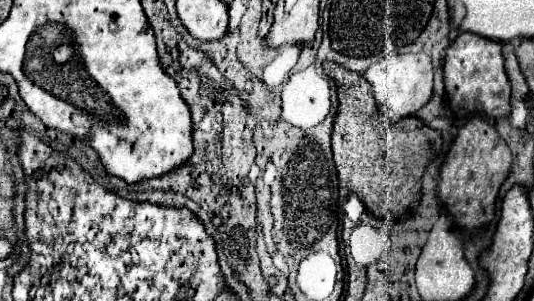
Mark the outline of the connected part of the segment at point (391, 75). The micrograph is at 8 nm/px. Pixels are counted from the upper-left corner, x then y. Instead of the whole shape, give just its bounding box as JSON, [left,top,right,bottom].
[364,53,432,123]

